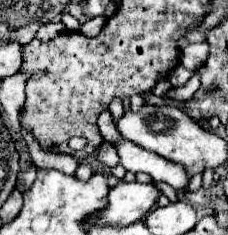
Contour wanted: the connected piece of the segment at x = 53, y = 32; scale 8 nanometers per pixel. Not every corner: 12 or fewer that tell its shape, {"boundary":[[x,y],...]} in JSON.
{"boundary":[[48,23],[38,29],[38,41],[48,43],[56,35],[64,33],[66,27],[58,23]]}

